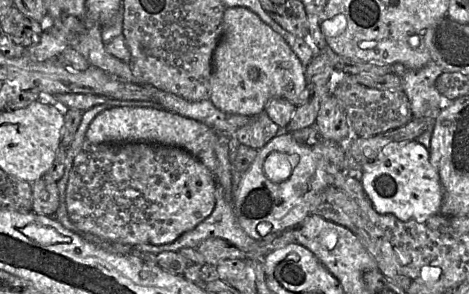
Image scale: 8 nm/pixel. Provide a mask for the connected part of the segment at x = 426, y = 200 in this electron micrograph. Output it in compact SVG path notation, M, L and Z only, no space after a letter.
M415 140L385 145L378 157L362 168L358 178L379 214L391 214L402 221L423 221L440 213L444 191L439 173L431 163L430 151Z

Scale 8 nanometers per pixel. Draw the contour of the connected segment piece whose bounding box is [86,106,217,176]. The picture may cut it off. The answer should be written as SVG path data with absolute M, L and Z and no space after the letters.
M110 107L91 122L86 139L93 143L149 142L180 147L197 158L215 176L217 133L206 124L162 107Z

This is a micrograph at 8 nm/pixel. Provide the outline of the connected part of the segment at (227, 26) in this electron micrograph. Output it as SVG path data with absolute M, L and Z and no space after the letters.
M246 7L226 8L222 36L212 57L210 101L229 114L254 117L264 112L272 98L283 98L296 107L309 96L305 67L283 37Z

